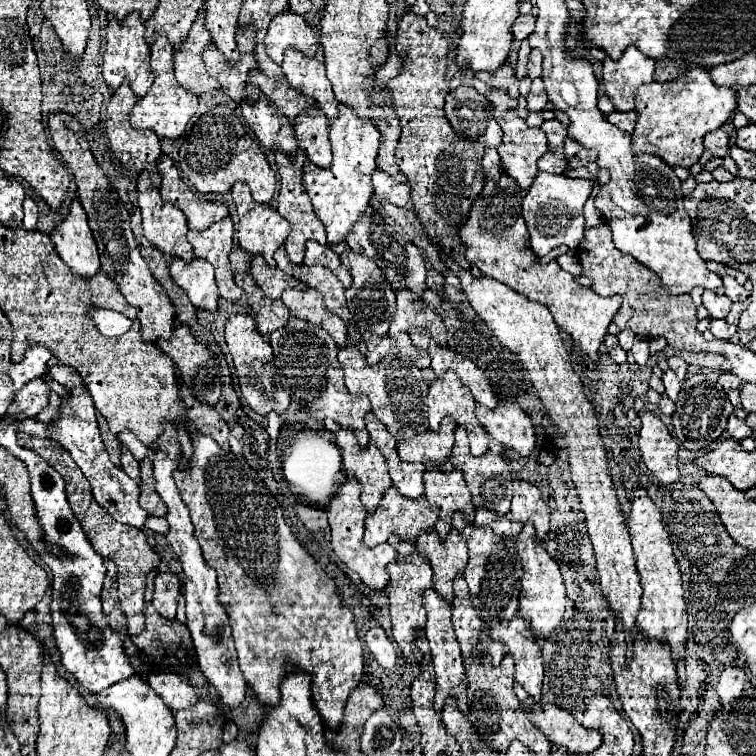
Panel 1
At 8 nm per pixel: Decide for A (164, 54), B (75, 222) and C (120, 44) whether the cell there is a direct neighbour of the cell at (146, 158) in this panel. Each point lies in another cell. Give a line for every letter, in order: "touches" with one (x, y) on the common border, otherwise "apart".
A: touches (138, 128)
B: apart
C: touches (130, 87)

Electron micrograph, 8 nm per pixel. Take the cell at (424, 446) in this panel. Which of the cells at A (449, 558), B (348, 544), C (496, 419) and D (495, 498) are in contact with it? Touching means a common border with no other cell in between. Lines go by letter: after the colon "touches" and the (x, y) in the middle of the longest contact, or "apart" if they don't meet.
A: apart
B: apart
C: apart
D: touches (454, 441)

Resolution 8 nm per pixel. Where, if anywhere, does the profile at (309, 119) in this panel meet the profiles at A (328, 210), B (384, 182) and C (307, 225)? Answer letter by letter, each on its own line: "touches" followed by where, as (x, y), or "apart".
A: touches (330, 151)
B: apart
C: touches (304, 153)

